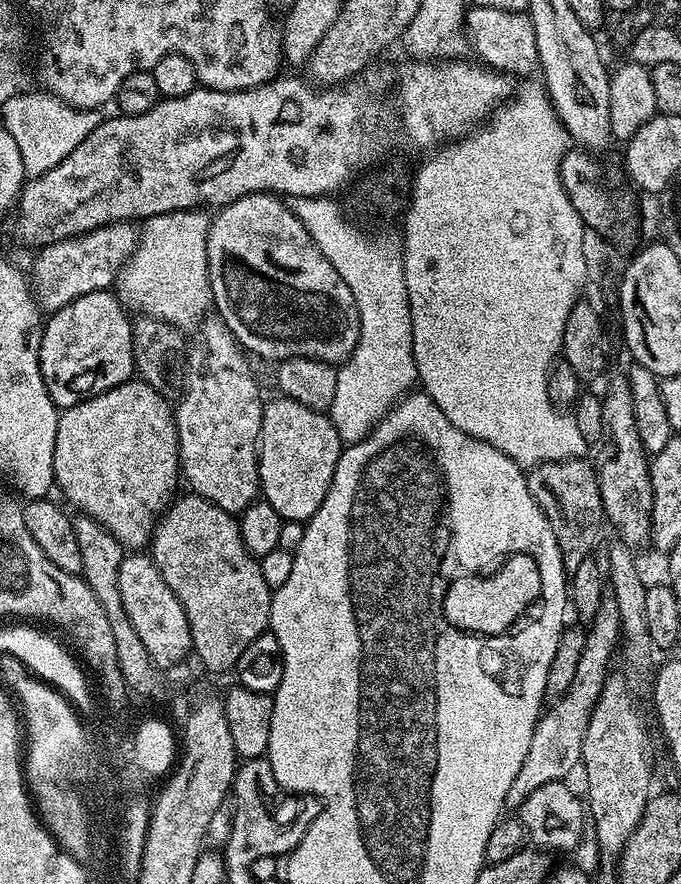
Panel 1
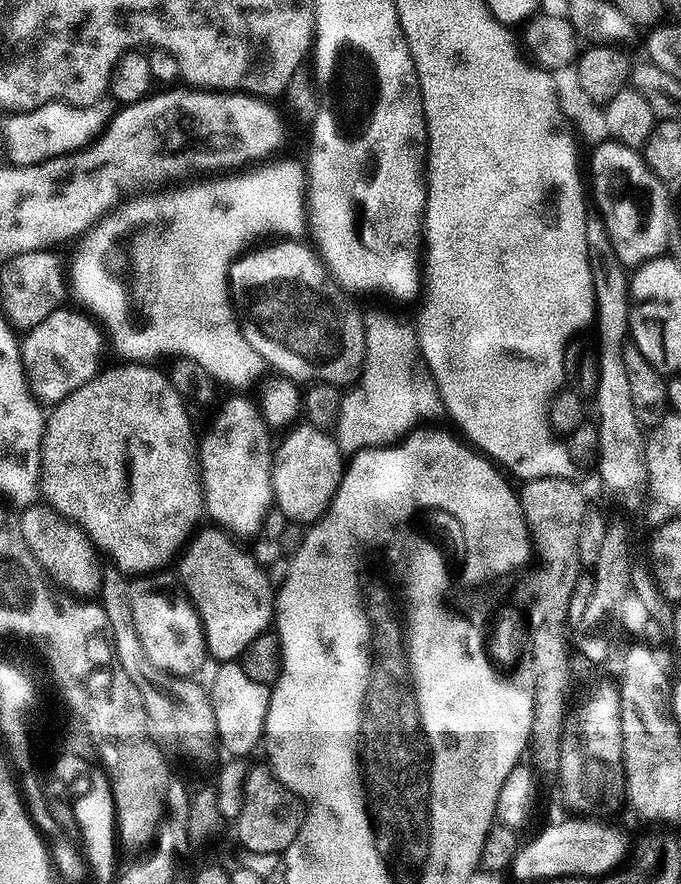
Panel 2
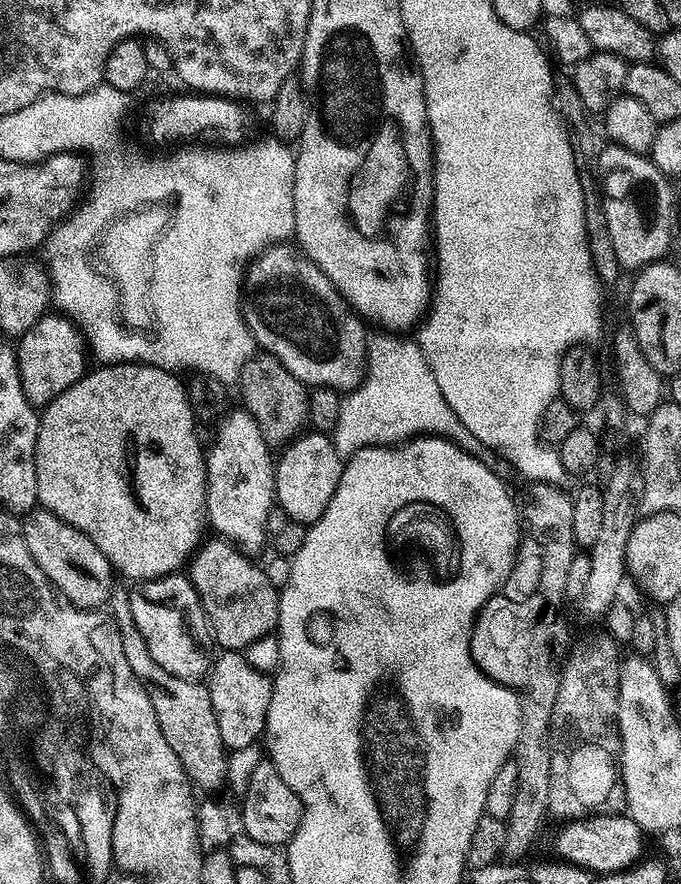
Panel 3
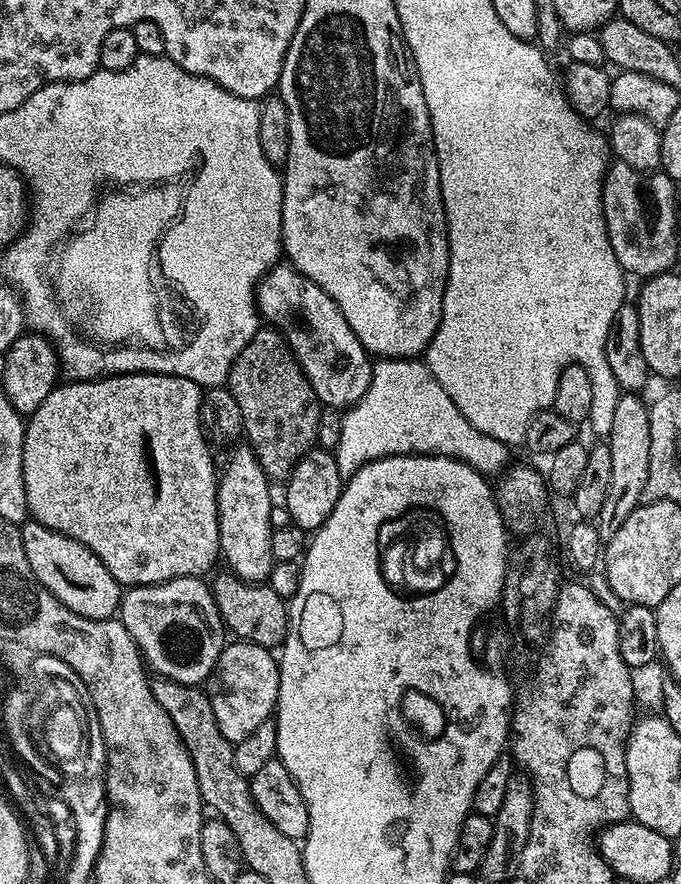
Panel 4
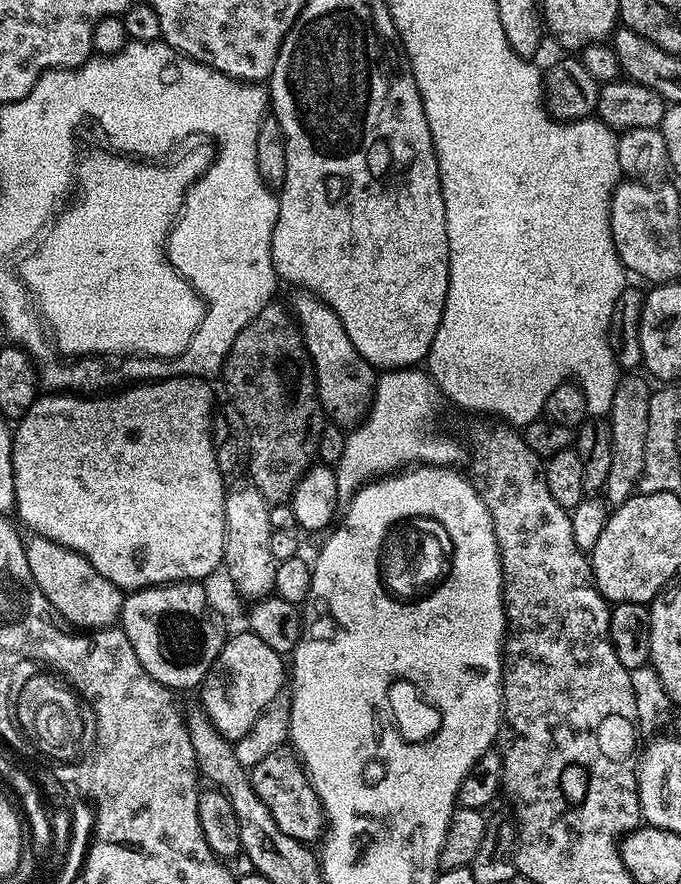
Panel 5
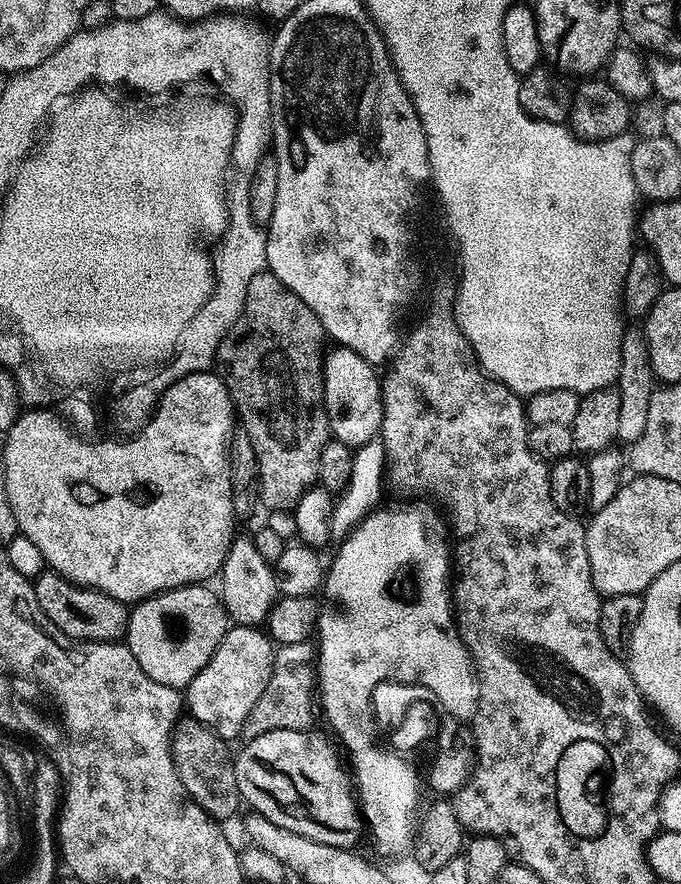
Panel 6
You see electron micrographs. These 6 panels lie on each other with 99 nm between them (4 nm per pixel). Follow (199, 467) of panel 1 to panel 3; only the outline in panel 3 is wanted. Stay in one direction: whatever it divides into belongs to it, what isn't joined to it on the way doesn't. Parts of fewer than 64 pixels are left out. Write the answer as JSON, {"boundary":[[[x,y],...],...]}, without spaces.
{"boundary":[[[229,411],[215,429],[216,441],[206,452],[208,493],[206,494],[206,520],[217,537],[236,545],[245,556],[259,557],[269,539],[264,523],[276,498],[276,469],[274,452],[269,448],[262,430],[250,413]]]}

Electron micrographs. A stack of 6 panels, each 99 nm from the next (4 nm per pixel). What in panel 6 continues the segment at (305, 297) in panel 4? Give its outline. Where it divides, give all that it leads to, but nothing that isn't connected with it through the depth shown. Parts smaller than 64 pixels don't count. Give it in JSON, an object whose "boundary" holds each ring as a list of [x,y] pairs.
{"boundary":[[[333,347],[324,357],[324,409],[328,415],[328,431],[353,450],[381,435],[384,422],[384,390],[381,377],[376,377],[377,369],[366,358],[354,354],[354,350]]]}

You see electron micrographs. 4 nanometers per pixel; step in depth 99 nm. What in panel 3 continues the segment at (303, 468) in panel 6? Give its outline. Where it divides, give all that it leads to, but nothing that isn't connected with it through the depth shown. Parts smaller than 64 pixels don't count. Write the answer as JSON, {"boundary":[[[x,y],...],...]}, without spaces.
{"boundary":[[[267,354],[253,355],[240,371],[238,389],[243,411],[248,412],[262,430],[262,438],[266,438],[269,448],[283,449],[292,443],[297,436],[305,431],[308,424],[308,393],[309,389],[282,362],[277,356]]]}

